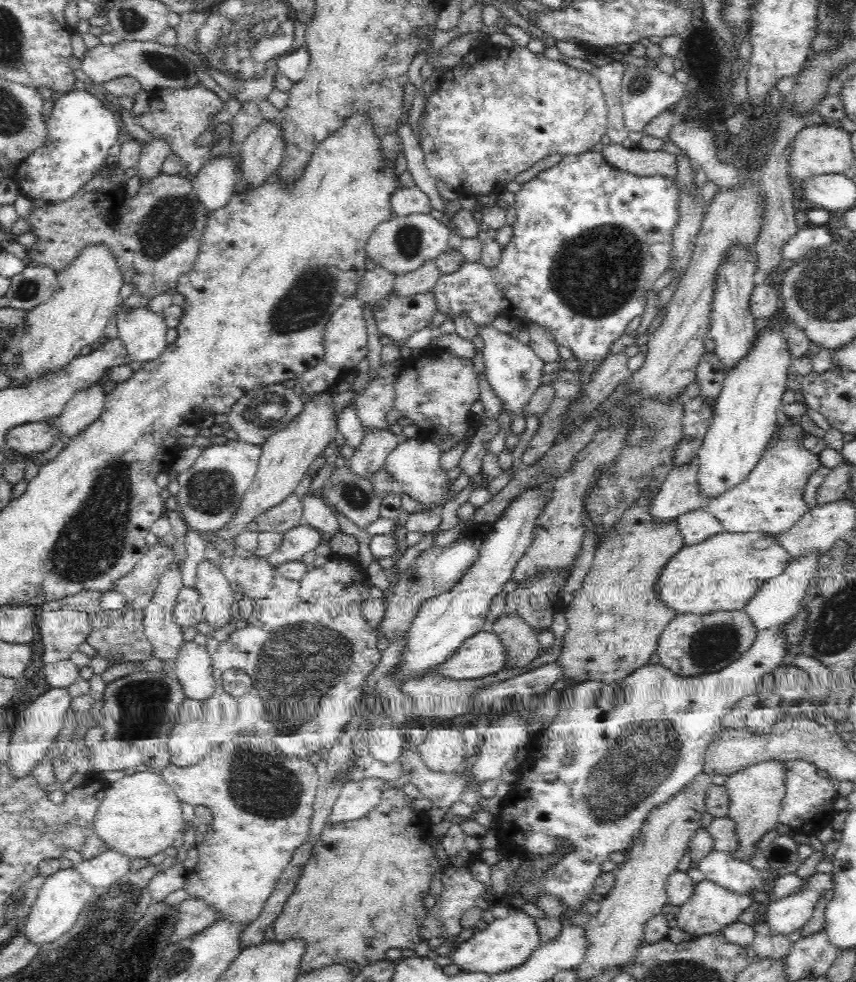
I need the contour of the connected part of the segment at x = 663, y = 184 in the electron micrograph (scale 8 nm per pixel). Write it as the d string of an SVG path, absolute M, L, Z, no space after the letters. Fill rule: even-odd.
M594 151L588 153L580 153L578 155L564 155L563 160L557 166L540 172L531 182L524 183L522 190L516 193L516 221L513 225L512 242L508 244L506 250L502 250L502 259L499 268L494 271L488 271L482 267L481 263L465 263L454 273L448 273L439 277L435 286L432 288L433 298L436 298L436 310L445 312L454 319L456 315L465 314L467 318L472 319L476 326L486 326L491 323L497 316L502 316L506 310L506 317L518 316L520 322L530 320L536 322L546 328L554 337L554 340L560 346L566 346L570 349L573 357L578 360L580 368L573 376L579 377L577 380L577 395L573 398L572 404L568 407L568 412L576 407L582 400L582 394L586 392L588 384L592 382L598 366L606 360L611 353L612 344L619 338L624 336L628 324L634 318L641 317L646 306L648 294L654 288L656 281L671 266L672 256L672 236L674 236L674 228L680 222L680 200L681 190L676 183L676 177L668 176L635 176L628 172L624 172L611 166L604 158L602 153Z

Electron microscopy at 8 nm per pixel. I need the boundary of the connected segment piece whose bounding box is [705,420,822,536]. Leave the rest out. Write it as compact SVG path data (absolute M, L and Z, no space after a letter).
M781 421L774 438L747 478L722 495L707 499L705 508L721 522L724 531L776 536L794 528L796 522L811 509L804 499L804 492L808 478L822 468L822 462L818 454L811 454L800 447L800 441L806 435L810 434L799 423Z

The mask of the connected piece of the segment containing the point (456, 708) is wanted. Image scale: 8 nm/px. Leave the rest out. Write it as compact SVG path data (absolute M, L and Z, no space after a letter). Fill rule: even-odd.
M562 640L555 641L548 652L544 654L538 654L532 662L526 664L526 666L520 666L520 668L510 668L510 670L500 670L495 674L486 676L484 678L474 678L474 680L450 680L444 676L431 673L429 676L420 678L410 678L410 680L404 680L400 686L402 693L411 694L416 697L420 702L420 713L426 718L453 718L454 716L460 716L462 714L470 713L470 700L479 691L484 691L491 685L498 685L502 682L517 678L526 671L532 671L539 667L545 666L550 663L557 663L558 657L561 656L562 652Z

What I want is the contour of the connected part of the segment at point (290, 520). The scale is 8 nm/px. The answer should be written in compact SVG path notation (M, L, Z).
M292 491L282 502L256 515L253 521L258 525L259 533L283 534L304 522L302 518L301 497Z

